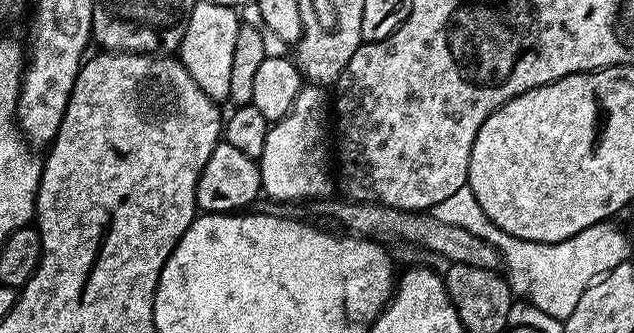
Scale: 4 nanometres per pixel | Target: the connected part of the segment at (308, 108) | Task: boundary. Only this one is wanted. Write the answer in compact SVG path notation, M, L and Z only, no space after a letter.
M313 84L303 85L292 102L288 116L271 125L260 159L262 189L267 199L279 204L326 200L335 193L332 173L332 142L326 139L326 121L332 118L332 102L327 91Z

